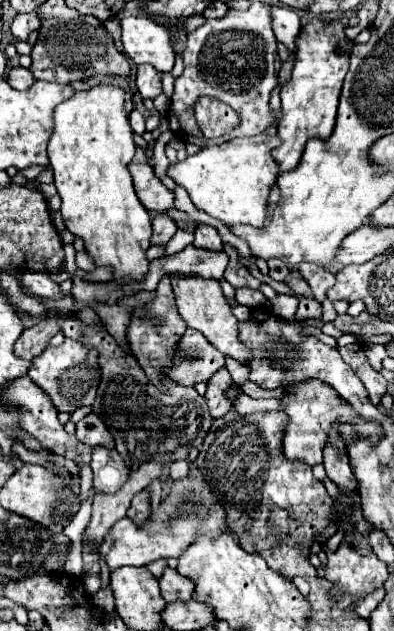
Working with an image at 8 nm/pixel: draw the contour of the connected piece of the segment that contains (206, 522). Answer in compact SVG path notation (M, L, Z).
M186 475L182 481L176 481L170 489L172 491L166 497L162 497L158 509L152 511L152 515L144 525L138 527L128 517L124 517L102 539L96 553L102 555L110 571L116 571L126 565L146 567L152 561L168 557L178 559L184 553L184 549L188 549L200 535L216 539L222 533L232 533L226 521L226 511L218 503L216 495L212 493L204 477Z

